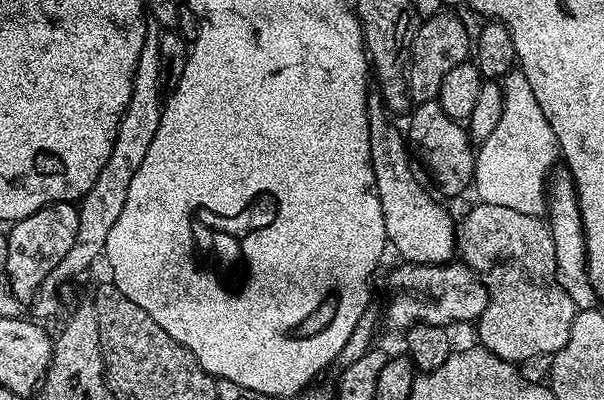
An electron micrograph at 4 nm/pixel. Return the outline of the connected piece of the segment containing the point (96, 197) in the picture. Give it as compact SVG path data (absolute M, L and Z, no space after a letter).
M155 21L148 23L146 37L142 45L142 53L138 57L136 76L132 82L130 101L126 105L126 113L118 125L114 149L110 149L110 158L106 160L106 165L102 165L102 173L98 173L98 181L94 181L94 185L90 185L90 189L84 194L84 198L79 200L78 233L74 237L74 245L70 245L70 253L66 253L66 257L62 257L60 264L48 274L46 281L40 287L39 295L30 304L30 310L33 311L31 314L37 320L45 321L44 319L50 318L59 309L60 286L68 278L82 274L99 255L101 258L105 254L106 237L110 237L110 229L114 229L114 221L118 221L118 216L122 213L122 205L126 205L126 192L130 189L130 181L134 181L134 173L138 173L138 165L142 165L143 159L146 158L146 149L150 149L150 141L154 141L154 133L158 133L158 121L160 120L160 112L162 110L162 95L160 99L162 82L159 71L159 41L161 34L162 28L159 23Z

